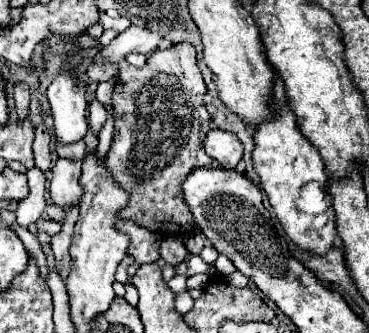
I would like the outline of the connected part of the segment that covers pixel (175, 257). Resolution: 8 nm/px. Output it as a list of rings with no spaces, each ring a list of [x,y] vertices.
[[[167,238],[167,240],[163,240],[161,246],[159,246],[159,254],[161,254],[161,258],[163,258],[167,264],[171,264],[171,266],[177,266],[177,264],[181,264],[181,262],[185,262],[185,260],[189,258],[187,248],[185,248],[183,242],[177,240],[177,238]]]

